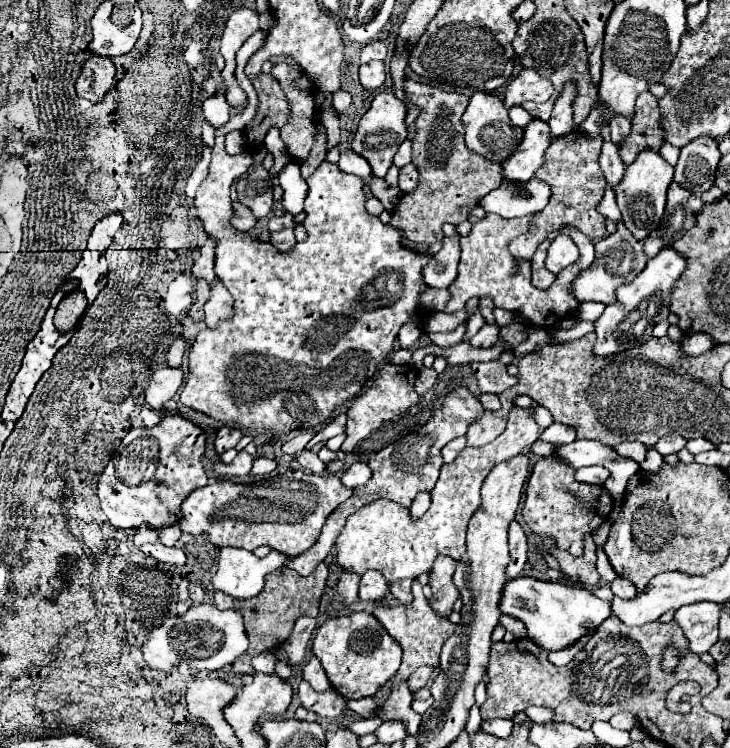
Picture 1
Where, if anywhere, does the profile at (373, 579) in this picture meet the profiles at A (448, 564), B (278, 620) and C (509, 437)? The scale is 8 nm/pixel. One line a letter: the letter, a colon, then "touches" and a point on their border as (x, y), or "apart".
A: apart
B: apart
C: touches (380, 572)

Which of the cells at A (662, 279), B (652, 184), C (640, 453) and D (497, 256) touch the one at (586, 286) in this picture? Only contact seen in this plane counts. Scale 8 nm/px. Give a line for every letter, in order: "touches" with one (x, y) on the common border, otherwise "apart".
A: touches (626, 284)
B: touches (630, 231)
C: apart
D: touches (580, 273)

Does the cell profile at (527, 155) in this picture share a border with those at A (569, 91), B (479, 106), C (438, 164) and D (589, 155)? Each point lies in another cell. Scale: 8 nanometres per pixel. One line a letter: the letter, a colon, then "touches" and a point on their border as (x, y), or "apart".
A: touches (549, 130)
B: touches (516, 147)
C: touches (501, 171)
D: touches (545, 156)

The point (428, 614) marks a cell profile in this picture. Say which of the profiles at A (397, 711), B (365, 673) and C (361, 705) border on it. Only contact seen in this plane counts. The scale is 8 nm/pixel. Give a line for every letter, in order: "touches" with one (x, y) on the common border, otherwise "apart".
A: touches (397, 684)
B: touches (392, 638)
C: apart

